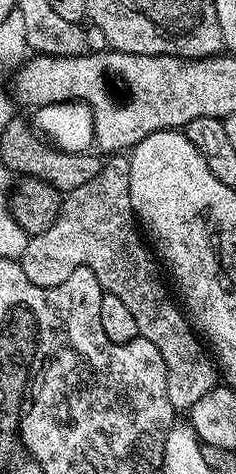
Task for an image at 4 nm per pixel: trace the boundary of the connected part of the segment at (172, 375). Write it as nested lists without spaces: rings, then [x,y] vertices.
[[[111,155],[103,163],[96,178],[65,193],[56,222],[52,222],[44,234],[27,239],[20,263],[28,282],[41,288],[60,286],[60,282],[64,282],[64,278],[68,278],[68,274],[77,268],[92,270],[103,293],[116,294],[116,298],[120,298],[120,302],[124,302],[124,306],[128,306],[128,310],[136,317],[139,337],[152,342],[152,346],[160,350],[168,378],[168,399],[174,409],[188,410],[216,387],[220,372],[207,345],[176,303],[160,271],[159,261],[136,223],[134,207],[128,194],[129,173],[129,155]]]

